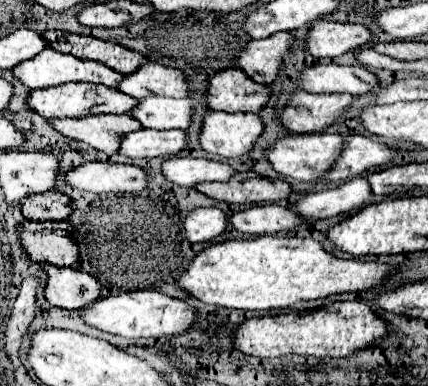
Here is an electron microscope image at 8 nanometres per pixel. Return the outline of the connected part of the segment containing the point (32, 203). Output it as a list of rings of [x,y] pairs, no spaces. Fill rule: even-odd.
[[[58,191],[26,195],[18,205],[22,215],[30,221],[62,221],[70,215],[70,199]]]

